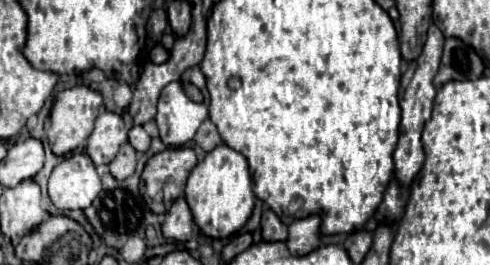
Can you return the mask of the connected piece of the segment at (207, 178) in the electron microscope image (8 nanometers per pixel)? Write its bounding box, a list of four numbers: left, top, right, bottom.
[186,144,256,238]

